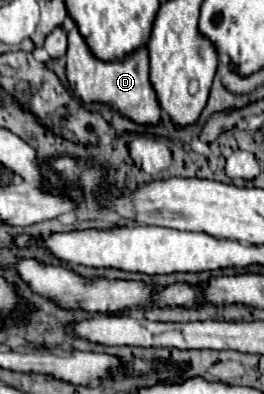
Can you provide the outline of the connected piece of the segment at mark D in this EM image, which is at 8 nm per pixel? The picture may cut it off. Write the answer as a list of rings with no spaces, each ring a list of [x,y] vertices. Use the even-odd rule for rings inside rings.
[[[77,25],[69,31],[69,47],[65,57],[65,69],[67,79],[73,87],[73,91],[87,103],[99,101],[109,103],[117,111],[121,111],[125,117],[137,121],[137,123],[159,123],[161,119],[161,105],[157,101],[157,93],[149,81],[149,55],[145,47],[135,49],[123,59],[117,61],[103,61],[95,57],[87,41],[81,37]]]

